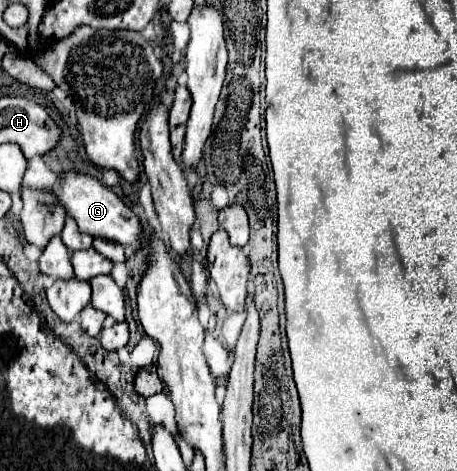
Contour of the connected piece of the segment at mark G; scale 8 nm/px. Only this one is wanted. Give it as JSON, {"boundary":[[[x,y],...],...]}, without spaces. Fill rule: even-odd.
{"boundary":[[[61,171],[57,183],[51,187],[51,195],[59,199],[59,205],[67,211],[67,217],[75,219],[79,231],[111,239],[115,243],[121,243],[123,247],[137,249],[141,247],[141,225],[135,213],[109,189],[105,187],[97,177],[79,173],[79,171]]]}

